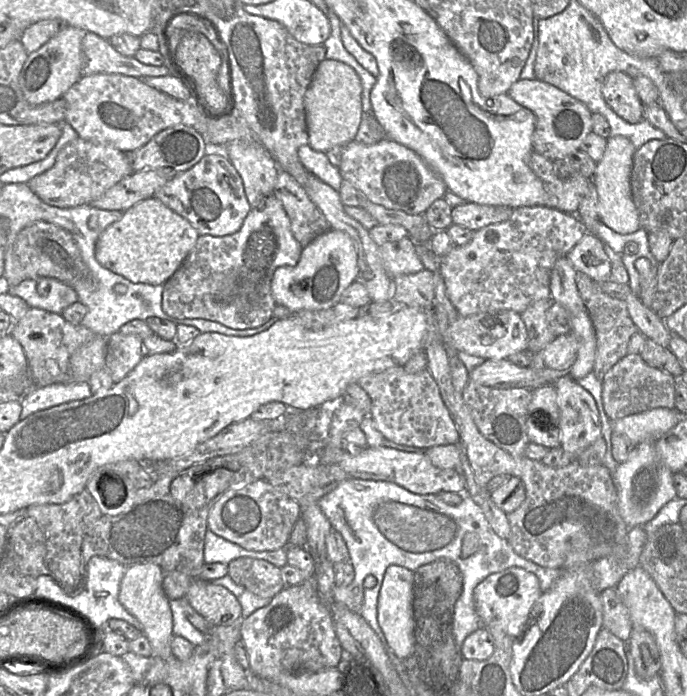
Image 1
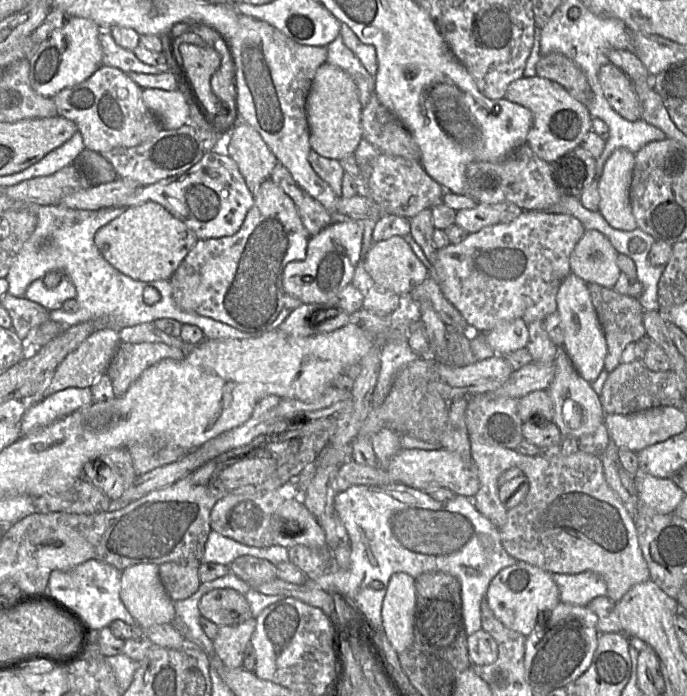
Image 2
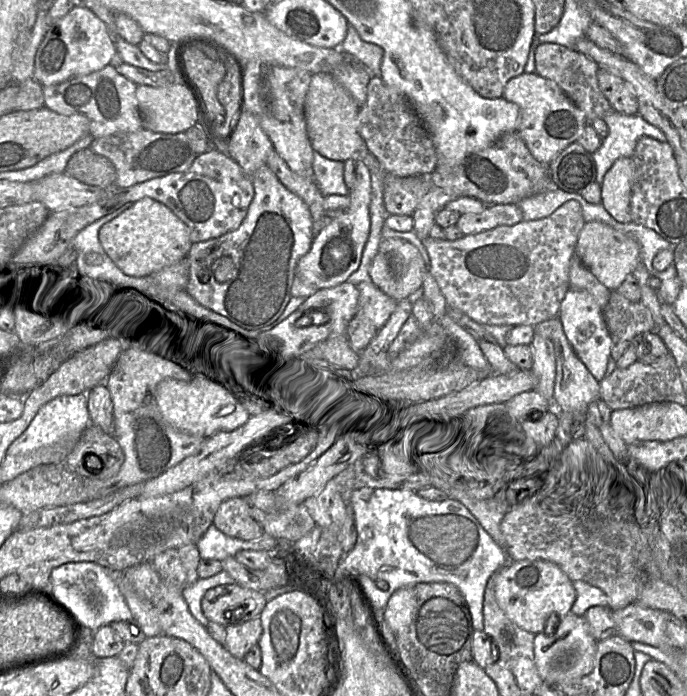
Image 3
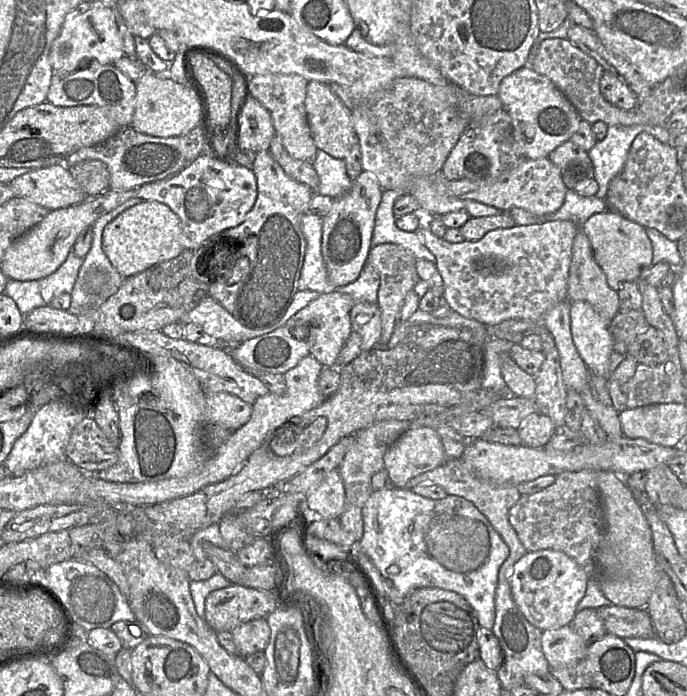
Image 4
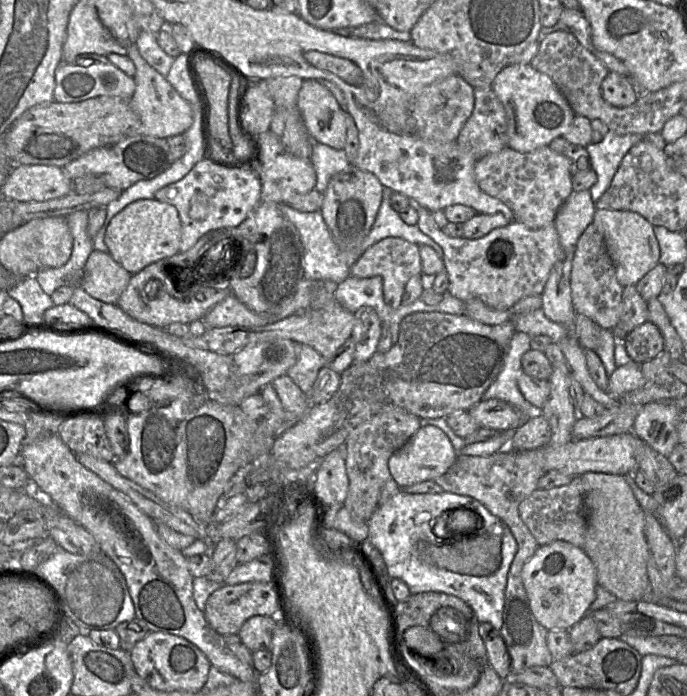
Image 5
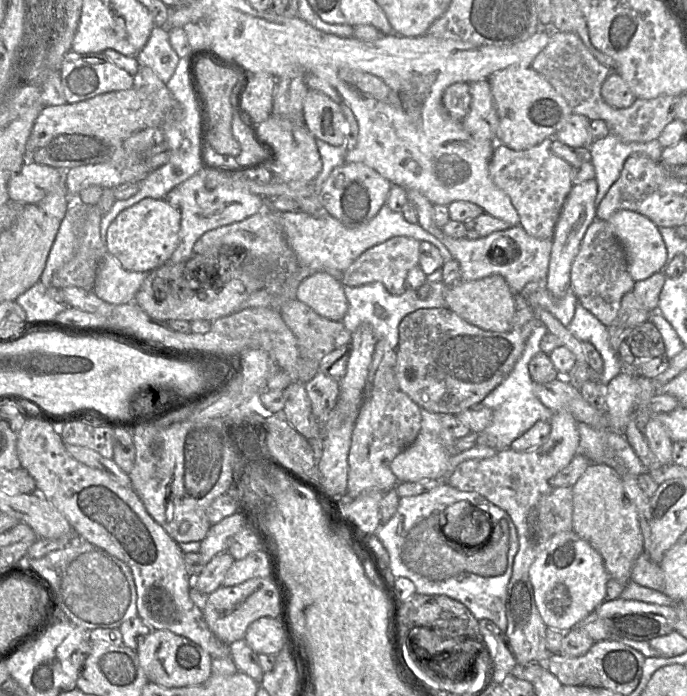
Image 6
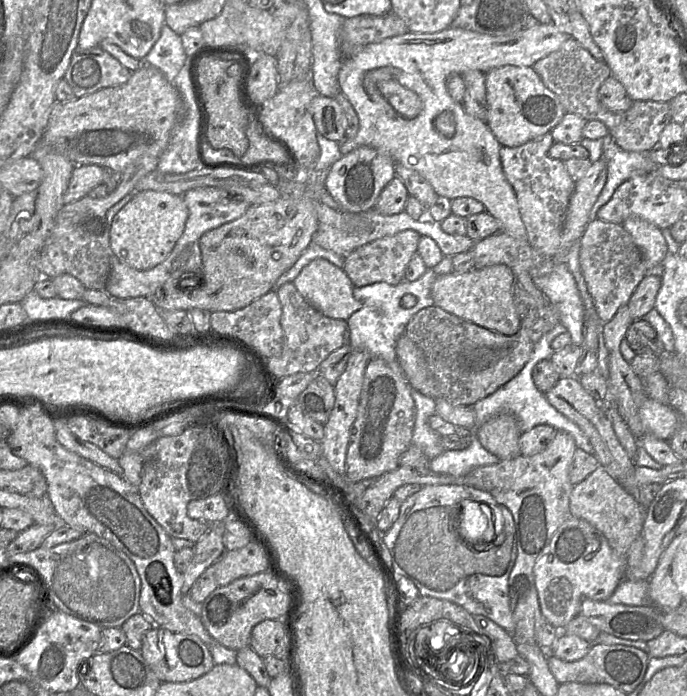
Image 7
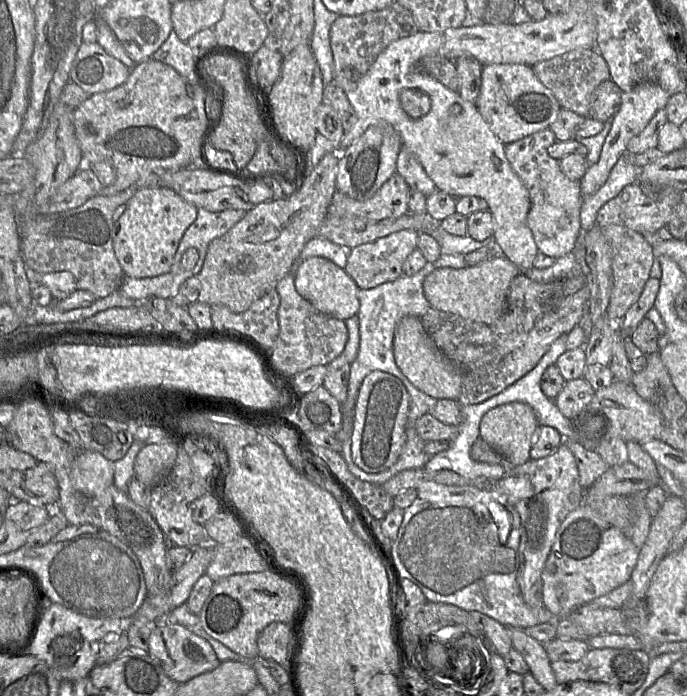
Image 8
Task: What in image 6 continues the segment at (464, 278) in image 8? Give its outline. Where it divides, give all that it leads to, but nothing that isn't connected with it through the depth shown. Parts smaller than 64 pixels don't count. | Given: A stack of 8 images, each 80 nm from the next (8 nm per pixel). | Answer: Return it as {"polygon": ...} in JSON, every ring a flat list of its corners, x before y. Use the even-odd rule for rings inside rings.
{"polygon":[[491,275,469,282,457,281,448,286,446,308,484,330,505,332,510,330,516,312,514,294,501,275]]}

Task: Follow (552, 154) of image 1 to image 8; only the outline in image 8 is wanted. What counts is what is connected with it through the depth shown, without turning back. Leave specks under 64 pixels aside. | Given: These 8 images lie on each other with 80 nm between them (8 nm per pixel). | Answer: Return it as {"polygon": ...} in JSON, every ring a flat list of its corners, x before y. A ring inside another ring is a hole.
{"polygon":[[487,64,482,67,477,108,490,129,504,144,550,127,561,110,554,94,539,80,530,65]]}

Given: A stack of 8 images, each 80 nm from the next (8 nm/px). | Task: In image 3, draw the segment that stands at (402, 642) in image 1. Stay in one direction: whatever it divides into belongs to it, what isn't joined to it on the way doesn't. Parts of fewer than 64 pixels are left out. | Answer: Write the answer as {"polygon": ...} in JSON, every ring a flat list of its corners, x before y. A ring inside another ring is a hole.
{"polygon":[[413,587,397,589,389,598,384,620,388,627,397,634,408,626,413,618,415,609,415,595]]}

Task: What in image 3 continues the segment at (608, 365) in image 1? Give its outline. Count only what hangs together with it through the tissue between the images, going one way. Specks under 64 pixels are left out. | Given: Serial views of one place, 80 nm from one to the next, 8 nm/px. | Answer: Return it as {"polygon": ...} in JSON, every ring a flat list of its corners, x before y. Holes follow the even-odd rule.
{"polygon":[[611,291,602,314,611,337,610,358,616,362,638,334,656,331,650,310,641,301,630,301,616,291]]}

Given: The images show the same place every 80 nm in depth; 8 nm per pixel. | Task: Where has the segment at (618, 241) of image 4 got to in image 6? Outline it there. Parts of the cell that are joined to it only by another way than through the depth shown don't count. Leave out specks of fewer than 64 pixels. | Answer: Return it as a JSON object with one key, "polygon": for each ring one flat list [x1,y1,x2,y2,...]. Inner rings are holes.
{"polygon":[[619,210,607,221,624,247,628,271,635,282,647,279,656,272,664,271,668,263,667,248,659,227,654,222,648,217,631,210]]}

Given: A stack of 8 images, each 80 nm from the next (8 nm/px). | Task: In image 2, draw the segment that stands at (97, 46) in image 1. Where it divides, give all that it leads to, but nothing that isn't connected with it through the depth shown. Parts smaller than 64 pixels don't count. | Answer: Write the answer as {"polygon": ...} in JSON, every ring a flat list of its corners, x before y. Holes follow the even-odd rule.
{"polygon":[[101,29,102,65,115,67,125,73,162,74,168,71,167,64,152,66,139,60,134,51,119,46,111,35,111,29]]}

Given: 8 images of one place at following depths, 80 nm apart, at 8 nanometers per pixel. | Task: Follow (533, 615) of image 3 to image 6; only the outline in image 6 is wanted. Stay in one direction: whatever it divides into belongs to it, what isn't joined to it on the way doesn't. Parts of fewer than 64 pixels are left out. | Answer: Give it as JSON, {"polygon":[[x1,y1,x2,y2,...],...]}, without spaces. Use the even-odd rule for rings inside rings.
{"polygon":[[573,530,552,535,529,569,539,614,549,628,567,632,603,602,610,576,601,555]]}

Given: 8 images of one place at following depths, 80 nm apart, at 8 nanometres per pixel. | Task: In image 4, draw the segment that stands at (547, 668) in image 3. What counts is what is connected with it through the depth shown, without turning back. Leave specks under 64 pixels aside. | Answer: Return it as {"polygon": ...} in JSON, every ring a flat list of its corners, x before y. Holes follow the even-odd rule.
{"polygon":[[571,625,542,631,541,645,550,669,574,665,588,647]]}

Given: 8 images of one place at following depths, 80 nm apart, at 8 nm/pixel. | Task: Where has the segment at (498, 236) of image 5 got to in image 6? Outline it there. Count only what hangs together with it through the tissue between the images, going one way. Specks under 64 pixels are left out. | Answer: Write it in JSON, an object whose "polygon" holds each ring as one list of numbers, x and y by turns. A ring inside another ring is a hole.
{"polygon":[[413,189,406,190,408,202,412,203,417,211,418,224,427,232,439,239,450,251,453,259,460,265,459,281,469,282,482,279,491,275,501,275,506,280,514,295,521,293,524,287,534,281,547,277,548,265,552,250,552,239,539,239,529,235,521,225,511,226,506,230,493,232,492,234,479,239,454,239,447,236,433,220,433,204,420,192]]}

